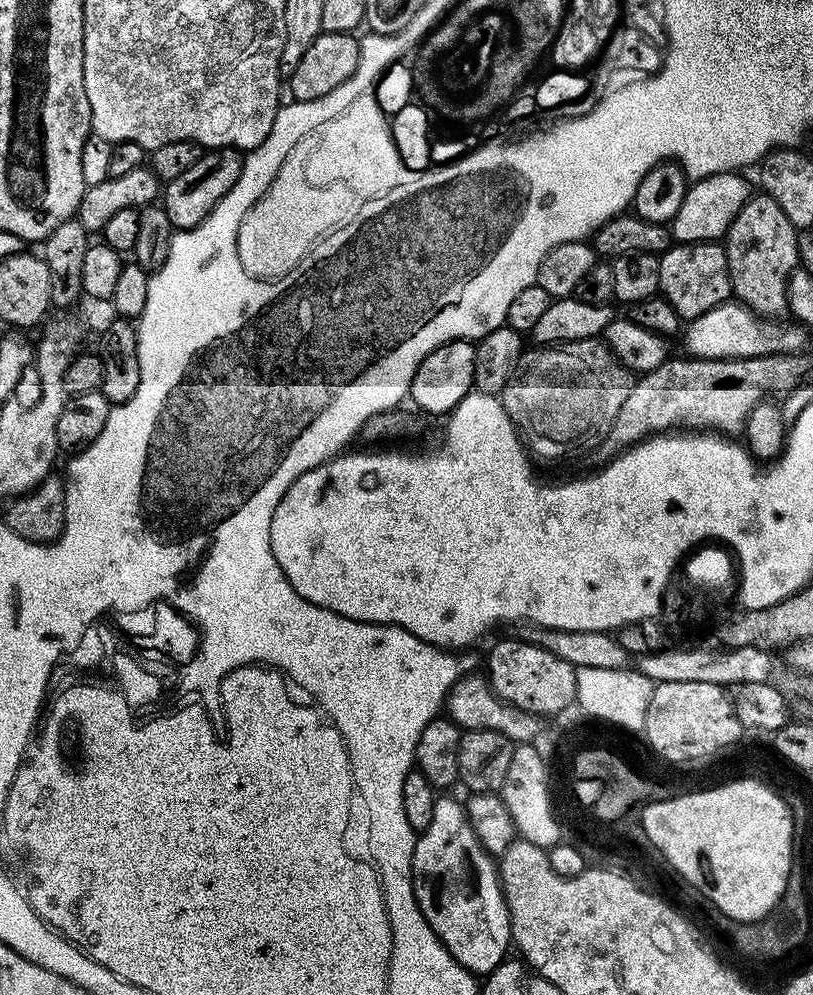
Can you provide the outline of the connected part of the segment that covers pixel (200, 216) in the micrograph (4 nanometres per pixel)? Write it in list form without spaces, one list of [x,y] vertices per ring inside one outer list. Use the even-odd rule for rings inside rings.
[[[213,148],[201,154],[198,162],[179,178],[167,181],[162,188],[162,207],[173,229],[187,230],[201,224],[234,186],[238,174],[242,174],[243,165],[241,149]]]

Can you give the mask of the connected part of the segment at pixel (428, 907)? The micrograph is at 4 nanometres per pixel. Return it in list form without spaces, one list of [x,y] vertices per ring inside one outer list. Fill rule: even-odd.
[[[437,799],[430,826],[416,837],[412,877],[418,906],[444,948],[468,972],[487,977],[509,955],[510,914],[500,888],[497,861],[478,842],[461,801]]]

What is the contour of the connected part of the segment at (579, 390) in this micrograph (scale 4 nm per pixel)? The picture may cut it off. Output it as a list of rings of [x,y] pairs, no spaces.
[[[603,339],[536,346],[525,351],[512,376],[498,393],[501,406],[529,453],[568,456],[571,452],[599,449],[608,436],[622,402],[634,383],[632,371],[618,359]]]

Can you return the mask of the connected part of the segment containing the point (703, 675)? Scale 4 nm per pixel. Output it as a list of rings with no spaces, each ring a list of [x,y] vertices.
[[[715,646],[716,648],[668,648],[665,652],[652,652],[649,656],[641,655],[638,670],[646,678],[655,681],[656,684],[662,682],[714,682],[731,686],[742,682],[772,682],[776,676],[776,660],[771,651],[766,648],[755,648],[754,646],[742,646],[741,648],[726,648]]]

